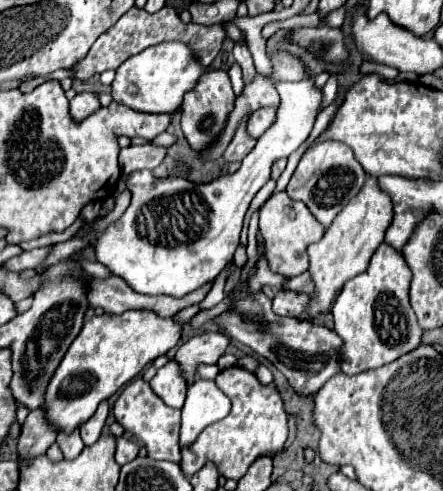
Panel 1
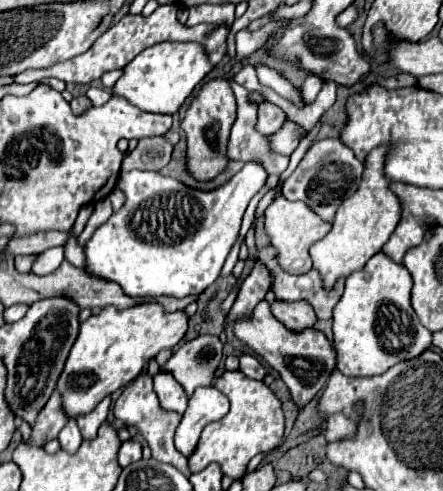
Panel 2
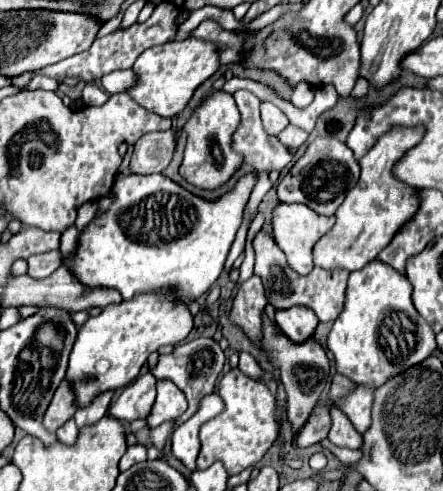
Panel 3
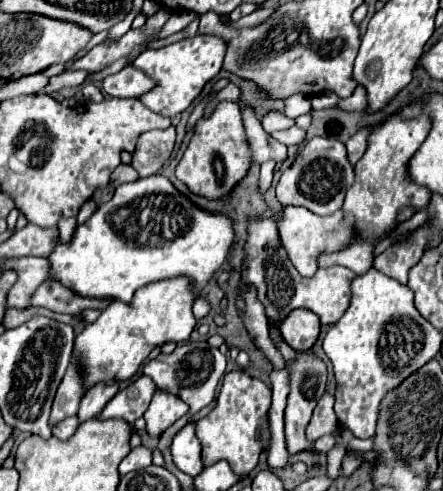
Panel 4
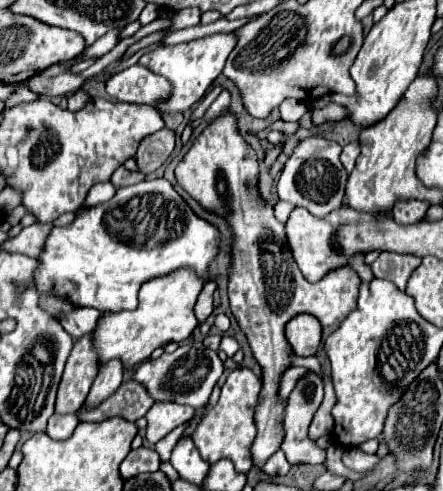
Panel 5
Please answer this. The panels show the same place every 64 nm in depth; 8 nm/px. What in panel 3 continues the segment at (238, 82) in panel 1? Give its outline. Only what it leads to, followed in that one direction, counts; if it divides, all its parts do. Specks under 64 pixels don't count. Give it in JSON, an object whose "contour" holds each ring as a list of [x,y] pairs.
{"contour":[[[236,90],[234,100],[242,120],[234,132],[232,150],[258,172],[282,172],[290,164],[292,154],[284,152],[284,146],[278,142],[278,138],[264,132],[260,122],[260,100],[248,90]]]}

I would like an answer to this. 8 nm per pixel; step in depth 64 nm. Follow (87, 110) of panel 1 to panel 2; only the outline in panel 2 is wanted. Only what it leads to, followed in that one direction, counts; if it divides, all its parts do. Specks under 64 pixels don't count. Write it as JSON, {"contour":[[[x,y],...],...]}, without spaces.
{"contour":[[[78,96],[78,98],[74,98],[74,100],[70,102],[70,106],[72,106],[72,112],[74,112],[76,116],[80,116],[80,114],[84,114],[86,110],[92,108],[92,102],[90,102],[88,96]]]}

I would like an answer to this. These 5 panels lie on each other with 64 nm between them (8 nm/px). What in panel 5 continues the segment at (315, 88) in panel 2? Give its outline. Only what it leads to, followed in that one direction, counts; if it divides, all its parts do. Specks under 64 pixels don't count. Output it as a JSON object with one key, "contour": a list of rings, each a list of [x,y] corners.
{"contour":[[[288,98],[288,100],[284,100],[280,104],[280,116],[282,116],[282,120],[298,122],[306,112],[308,112],[308,104],[300,102],[296,98]]]}

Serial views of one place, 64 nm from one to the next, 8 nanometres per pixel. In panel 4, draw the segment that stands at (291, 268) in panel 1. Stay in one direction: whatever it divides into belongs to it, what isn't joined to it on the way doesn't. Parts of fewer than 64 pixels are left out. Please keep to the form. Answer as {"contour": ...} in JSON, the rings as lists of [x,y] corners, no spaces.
{"contour":[[[286,206],[278,222],[278,234],[294,268],[302,276],[314,276],[318,270],[316,258],[320,252],[334,252],[352,242],[352,218],[344,216],[342,210],[334,212],[332,216],[316,216],[314,212],[308,212],[308,208]]]}

